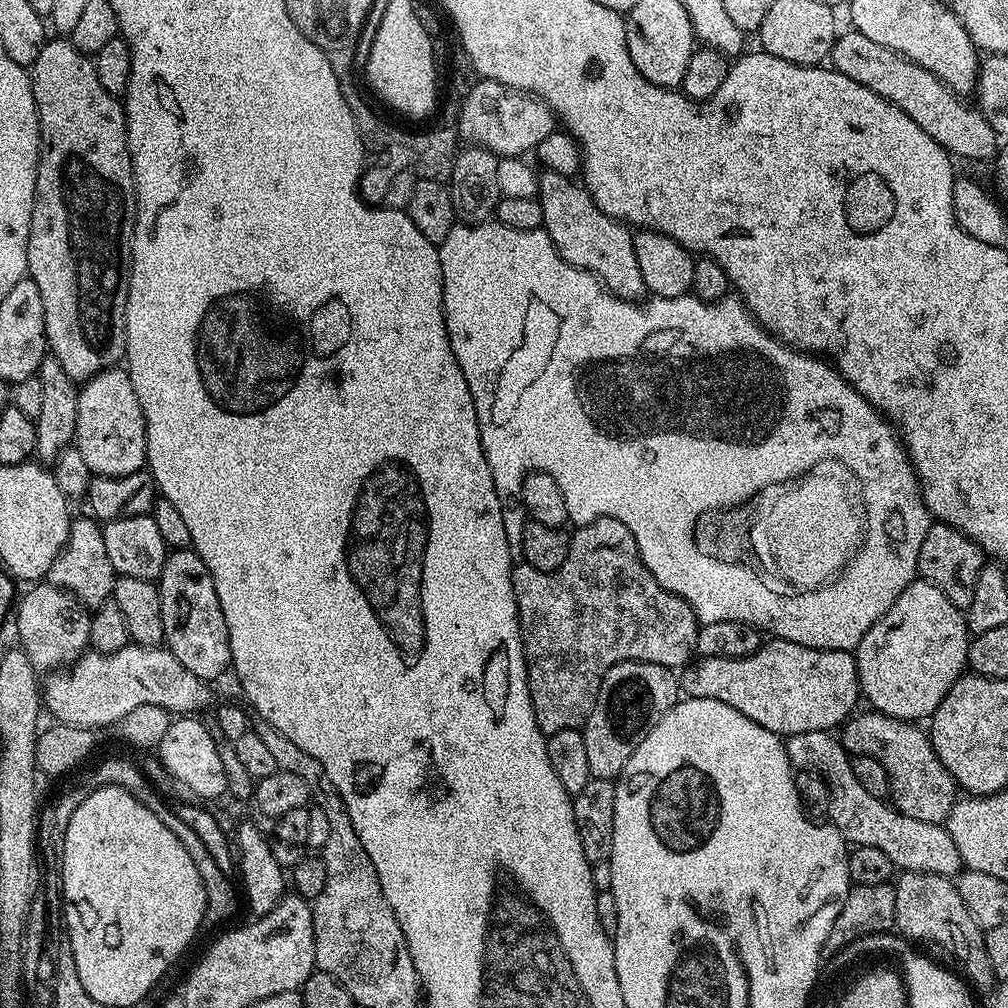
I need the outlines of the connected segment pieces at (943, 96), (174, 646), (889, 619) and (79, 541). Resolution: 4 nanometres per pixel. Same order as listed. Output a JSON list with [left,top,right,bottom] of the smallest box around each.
[[830,31,998,161],[158,548,230,682],[854,578,970,722],[46,515,117,610]]

